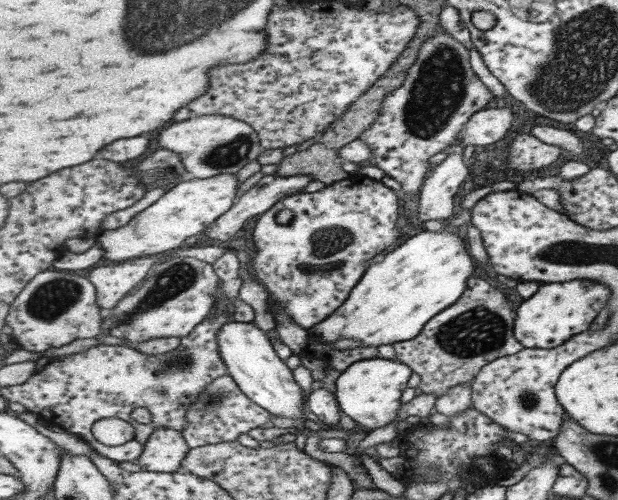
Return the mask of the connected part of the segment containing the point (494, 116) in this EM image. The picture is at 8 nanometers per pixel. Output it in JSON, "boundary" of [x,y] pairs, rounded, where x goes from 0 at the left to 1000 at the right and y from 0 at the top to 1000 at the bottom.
{"boundary":[[[825,212],[814,216],[796,214],[769,226],[744,266],[744,290],[759,294],[767,290],[772,300],[783,292],[798,292],[811,282],[824,258],[830,254],[830,218]]]}

